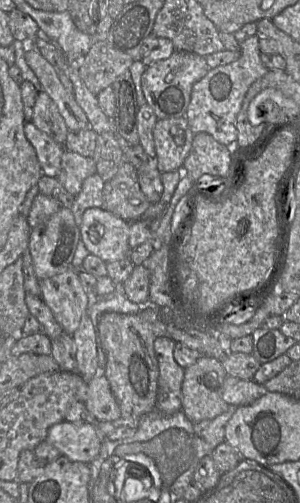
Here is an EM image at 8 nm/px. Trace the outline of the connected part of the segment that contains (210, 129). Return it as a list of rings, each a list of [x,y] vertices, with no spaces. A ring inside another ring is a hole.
[[[257,35],[249,37],[240,43],[238,60],[210,69],[200,81],[193,85],[185,115],[193,134],[207,133],[225,146],[237,141],[237,116],[245,95],[251,85],[268,72],[261,62],[260,55],[259,37]]]

